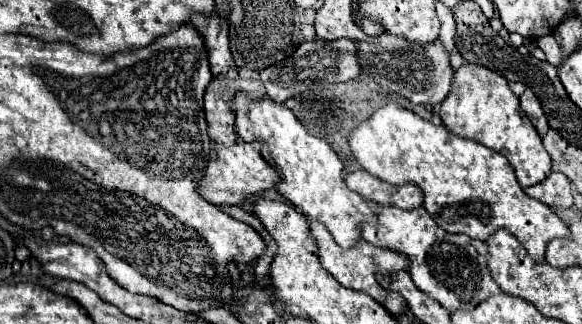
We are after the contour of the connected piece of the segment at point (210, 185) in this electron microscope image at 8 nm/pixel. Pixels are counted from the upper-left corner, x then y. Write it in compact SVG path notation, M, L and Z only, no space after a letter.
M237 142L235 146L229 146L229 148L223 144L213 144L209 168L207 168L207 174L205 174L205 180L199 192L207 202L215 206L241 204L253 194L261 194L269 188L275 188L277 180L279 180L279 174L261 156L261 144Z

